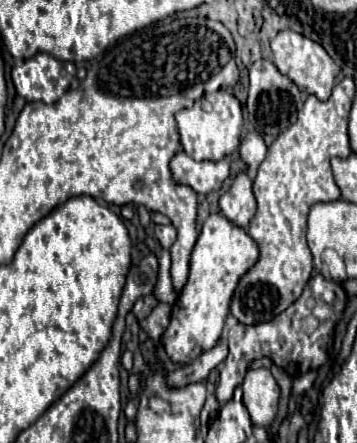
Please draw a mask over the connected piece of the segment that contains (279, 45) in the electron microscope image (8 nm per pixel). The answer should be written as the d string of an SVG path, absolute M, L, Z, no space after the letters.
M280 31L272 41L272 53L274 53L274 65L278 67L278 71L290 77L300 91L316 95L320 101L326 101L330 97L340 67L332 61L332 57L322 49L320 43L314 43L312 39L306 39L296 31Z

